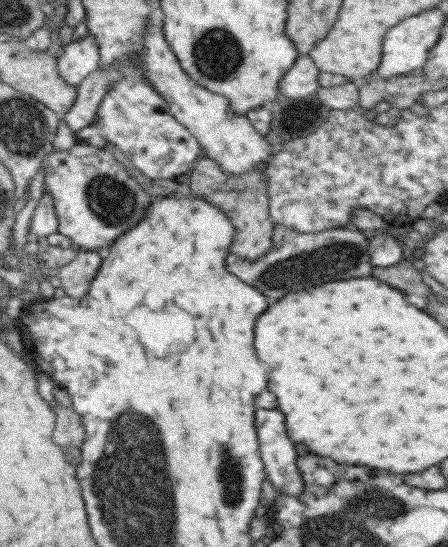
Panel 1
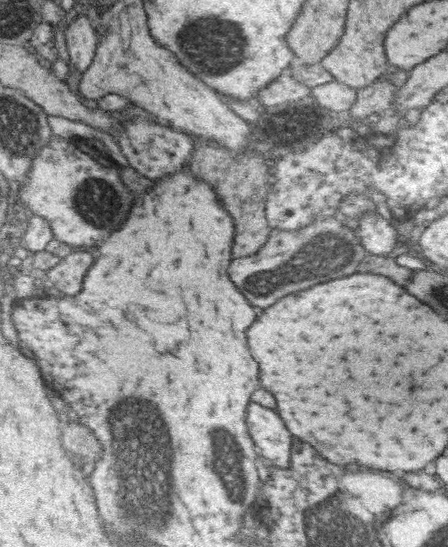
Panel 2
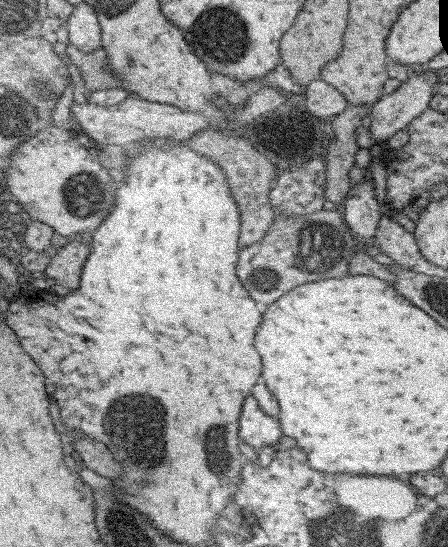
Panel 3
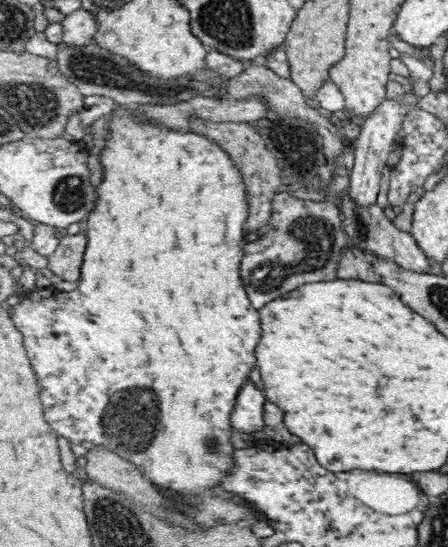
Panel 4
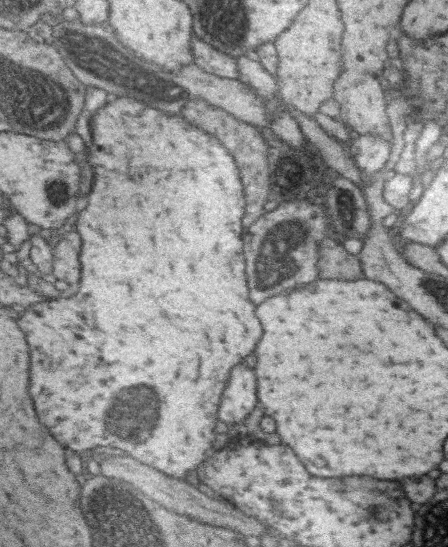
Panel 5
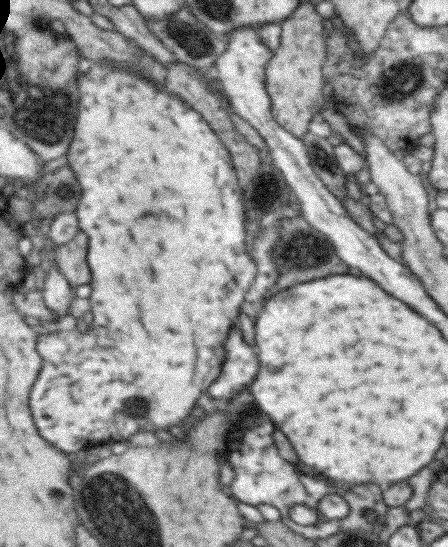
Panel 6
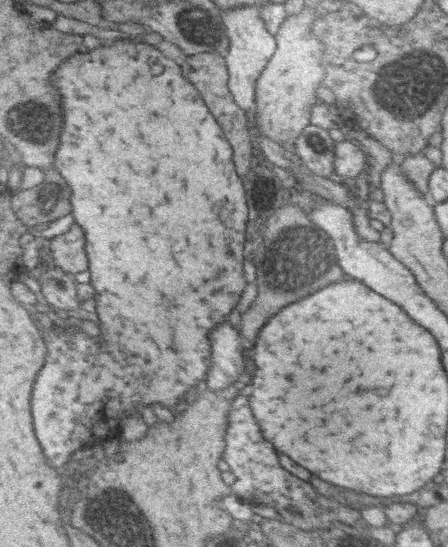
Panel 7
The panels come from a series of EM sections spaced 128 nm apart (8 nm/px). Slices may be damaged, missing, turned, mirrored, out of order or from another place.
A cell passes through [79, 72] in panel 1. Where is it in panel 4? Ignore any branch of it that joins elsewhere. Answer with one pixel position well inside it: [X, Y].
[80, 28]

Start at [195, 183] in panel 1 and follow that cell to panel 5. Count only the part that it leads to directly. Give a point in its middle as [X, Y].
[245, 141]

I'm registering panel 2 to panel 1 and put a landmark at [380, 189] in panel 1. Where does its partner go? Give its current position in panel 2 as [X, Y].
[386, 190]

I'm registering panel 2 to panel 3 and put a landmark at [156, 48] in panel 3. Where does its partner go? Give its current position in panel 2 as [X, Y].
[143, 51]

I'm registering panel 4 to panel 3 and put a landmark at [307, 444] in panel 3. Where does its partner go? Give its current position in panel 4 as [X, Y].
[317, 442]

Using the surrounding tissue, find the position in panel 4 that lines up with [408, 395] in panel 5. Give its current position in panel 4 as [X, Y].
[415, 398]

